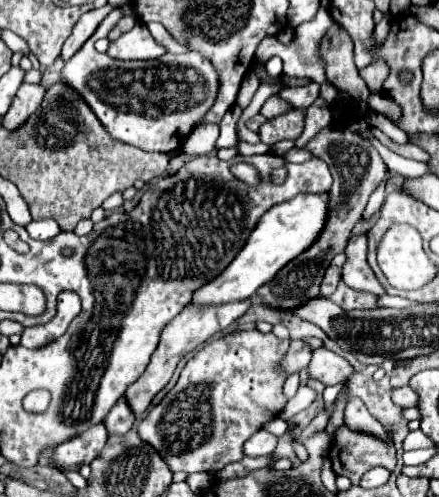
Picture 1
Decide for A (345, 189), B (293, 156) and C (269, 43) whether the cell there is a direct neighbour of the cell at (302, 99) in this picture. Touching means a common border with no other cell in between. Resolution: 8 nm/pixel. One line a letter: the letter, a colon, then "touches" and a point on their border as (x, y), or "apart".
A: apart
B: apart
C: touches (318, 86)

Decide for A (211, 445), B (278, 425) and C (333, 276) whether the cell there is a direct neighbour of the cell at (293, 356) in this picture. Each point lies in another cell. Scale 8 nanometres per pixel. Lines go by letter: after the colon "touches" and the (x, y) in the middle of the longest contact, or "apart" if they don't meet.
A: touches (283, 359)
B: apart
C: apart

